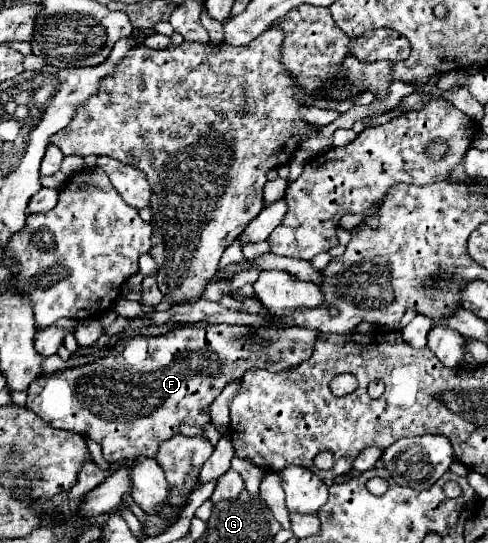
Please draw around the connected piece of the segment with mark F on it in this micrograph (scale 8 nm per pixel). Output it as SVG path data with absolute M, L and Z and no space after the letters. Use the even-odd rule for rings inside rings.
M210 324L206 328L196 328L196 326L182 326L176 328L168 334L162 336L136 336L136 338L128 338L124 342L116 342L114 346L110 346L106 350L106 354L94 362L76 366L76 368L66 368L54 374L42 374L36 380L32 380L30 388L28 388L28 404L26 408L30 408L32 412L36 412L38 416L42 416L42 420L46 420L50 426L54 428L62 428L62 430L70 430L70 432L78 432L84 434L88 438L92 438L94 442L98 442L102 446L102 454L108 462L118 462L118 460L134 460L138 456L146 456L146 458L154 458L160 444L170 440L172 436L180 434L180 426L182 424L194 424L194 426L206 426L210 422L210 404L218 398L218 394L224 390L224 386L234 380L240 378L246 370L250 368L264 368L270 372L280 372L282 368L290 368L294 364L302 364L302 360L308 360L314 352L314 340L316 340L318 332L308 330L308 328L298 328L298 326L286 326L286 328L254 328L254 336L252 336L252 326L228 326L228 324ZM254 338L262 340L262 342L254 342Z

